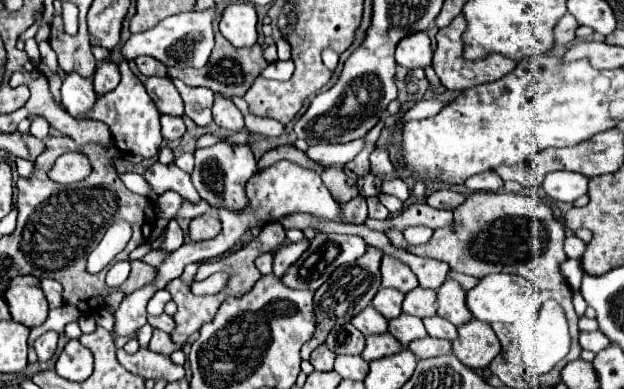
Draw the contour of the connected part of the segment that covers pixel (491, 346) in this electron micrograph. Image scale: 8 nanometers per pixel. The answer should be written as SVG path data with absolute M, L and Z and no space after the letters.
M471 320L459 326L459 336L453 340L453 354L469 368L487 368L501 352L499 338L487 322Z

